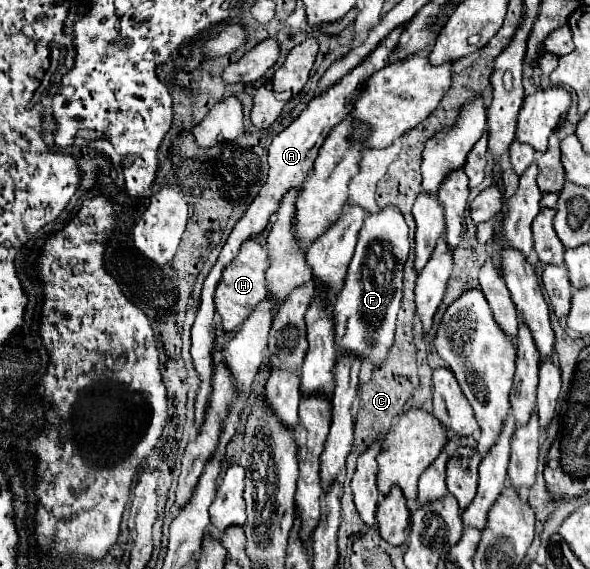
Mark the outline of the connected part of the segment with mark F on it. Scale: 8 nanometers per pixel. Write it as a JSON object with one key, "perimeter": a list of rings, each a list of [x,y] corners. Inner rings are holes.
{"perimeter":[[[386,205],[366,217],[358,235],[358,245],[348,267],[342,291],[338,293],[332,317],[336,323],[336,349],[350,351],[380,363],[394,341],[394,323],[402,299],[402,269],[408,259],[408,225],[396,205]]]}

